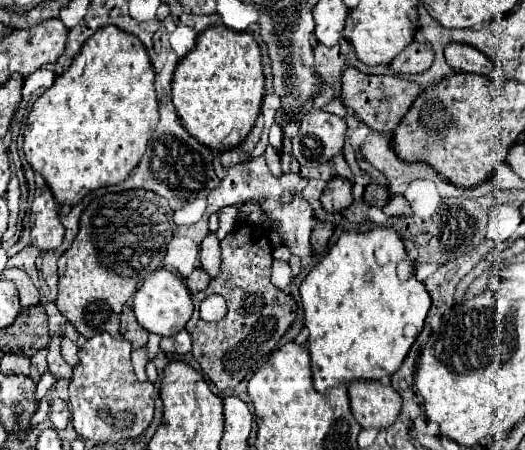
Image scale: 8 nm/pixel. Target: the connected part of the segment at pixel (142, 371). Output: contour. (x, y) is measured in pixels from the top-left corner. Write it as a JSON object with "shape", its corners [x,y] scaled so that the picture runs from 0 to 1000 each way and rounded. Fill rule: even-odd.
{"shape":[[[263,776],[251,782],[251,811],[261,842],[269,849],[280,847],[278,811],[284,804],[276,776]]]}

